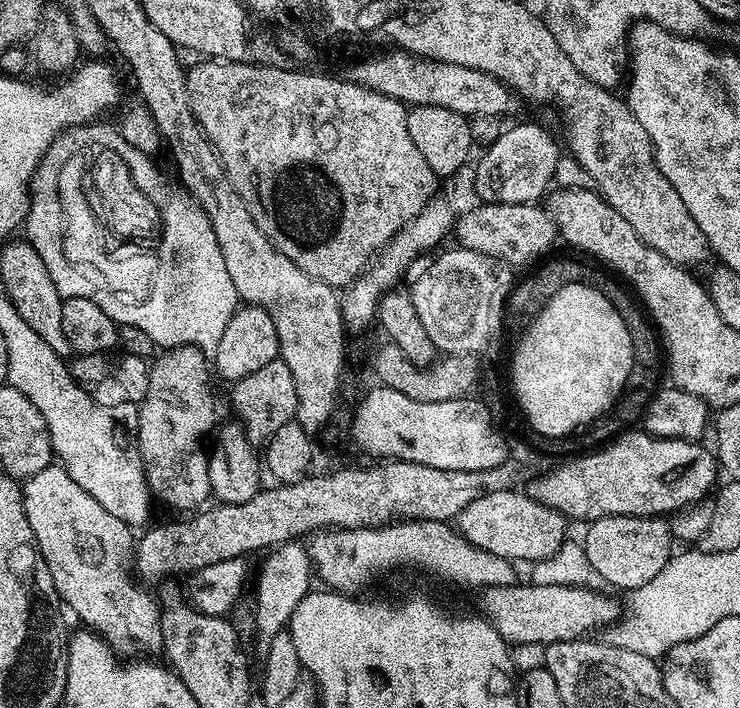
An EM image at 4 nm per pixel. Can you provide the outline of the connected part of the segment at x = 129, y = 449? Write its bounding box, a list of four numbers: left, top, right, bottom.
[7,343,154,526]

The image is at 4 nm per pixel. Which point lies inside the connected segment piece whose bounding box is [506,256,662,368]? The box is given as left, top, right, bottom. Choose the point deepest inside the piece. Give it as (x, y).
(523, 303)

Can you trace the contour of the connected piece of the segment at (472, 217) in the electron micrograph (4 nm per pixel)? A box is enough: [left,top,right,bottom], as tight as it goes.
[455,202,557,266]

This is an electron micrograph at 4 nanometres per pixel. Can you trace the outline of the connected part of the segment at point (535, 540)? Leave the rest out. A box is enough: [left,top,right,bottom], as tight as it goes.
[458,490,566,562]

